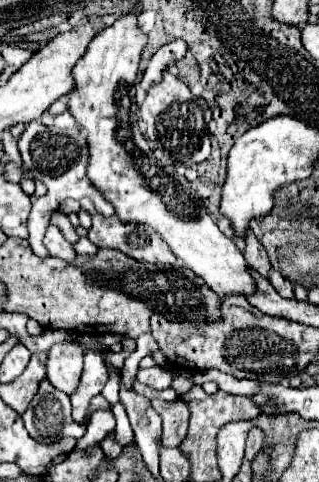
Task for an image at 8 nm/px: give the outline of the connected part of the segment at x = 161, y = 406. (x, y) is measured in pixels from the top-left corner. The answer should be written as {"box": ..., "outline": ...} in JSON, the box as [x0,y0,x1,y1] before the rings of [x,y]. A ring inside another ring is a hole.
{"box":[151,398,191,446],"outline":[[[155,398],[151,400],[151,406],[159,412],[163,420],[163,446],[179,446],[189,426],[189,416],[191,416],[189,404],[181,398],[175,402],[163,402]]]}

